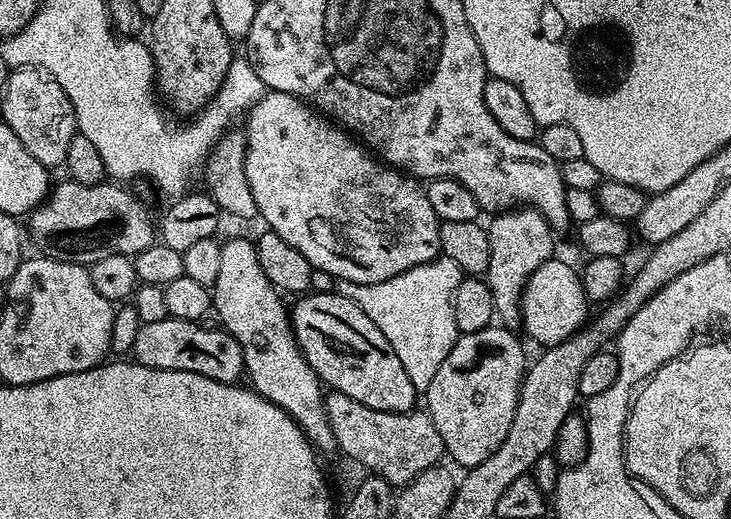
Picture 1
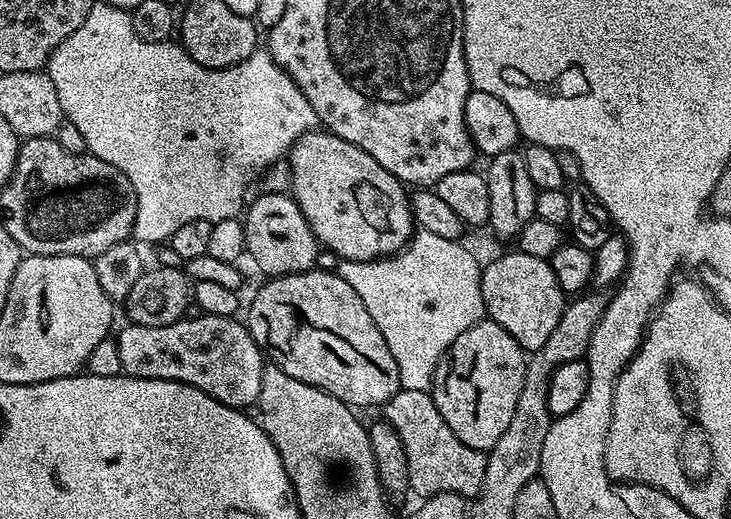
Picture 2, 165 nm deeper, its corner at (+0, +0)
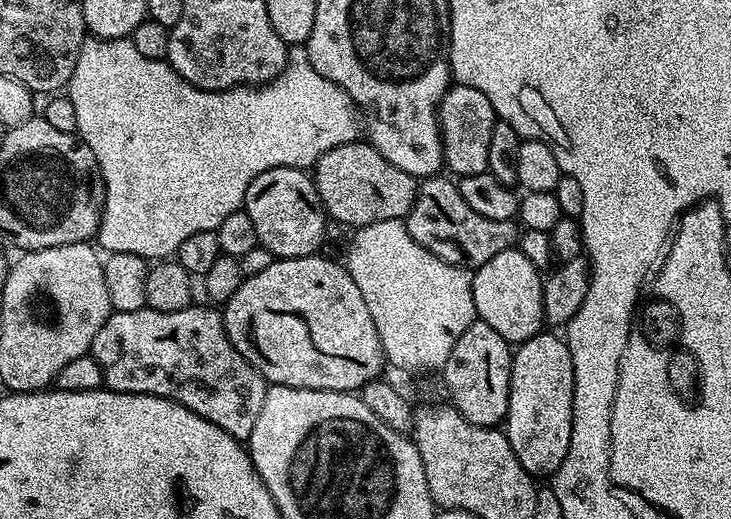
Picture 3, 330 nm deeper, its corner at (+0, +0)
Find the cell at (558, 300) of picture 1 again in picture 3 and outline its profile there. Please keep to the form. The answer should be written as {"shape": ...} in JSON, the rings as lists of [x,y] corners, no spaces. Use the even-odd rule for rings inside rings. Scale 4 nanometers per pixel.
{"shape":[[[519,247],[506,250],[502,254],[494,254],[494,258],[490,258],[490,262],[475,269],[472,276],[472,293],[477,317],[483,323],[494,326],[494,330],[498,330],[498,334],[502,334],[502,338],[506,338],[513,346],[534,338],[545,327],[544,311],[542,310],[543,289],[541,269],[536,268],[534,262],[530,262],[530,258],[526,258],[526,254],[520,252]]]}

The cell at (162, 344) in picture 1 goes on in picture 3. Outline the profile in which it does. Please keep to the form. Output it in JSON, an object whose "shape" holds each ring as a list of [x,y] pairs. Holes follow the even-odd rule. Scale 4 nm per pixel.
{"shape":[[[147,306],[142,310],[113,312],[102,330],[98,330],[90,355],[104,375],[103,387],[126,394],[170,398],[186,406],[194,414],[206,418],[206,422],[222,426],[222,430],[226,430],[226,434],[230,434],[235,440],[247,441],[248,435],[254,430],[254,422],[258,422],[258,414],[262,414],[262,402],[269,385],[260,371],[246,358],[242,358],[242,354],[238,354],[238,350],[230,342],[224,329],[223,315],[212,306],[196,307],[189,306],[174,313],[163,313],[162,310]]]}

